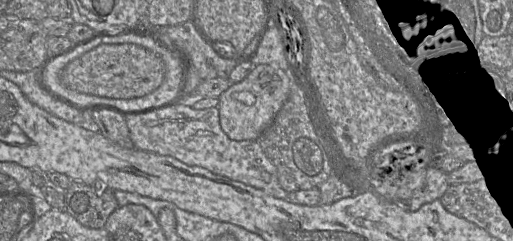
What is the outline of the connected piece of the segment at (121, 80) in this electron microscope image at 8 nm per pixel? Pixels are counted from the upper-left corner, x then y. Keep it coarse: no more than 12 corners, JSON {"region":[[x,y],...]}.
{"region":[[102,43],[60,73],[109,98],[153,92],[165,63],[134,43]]}

